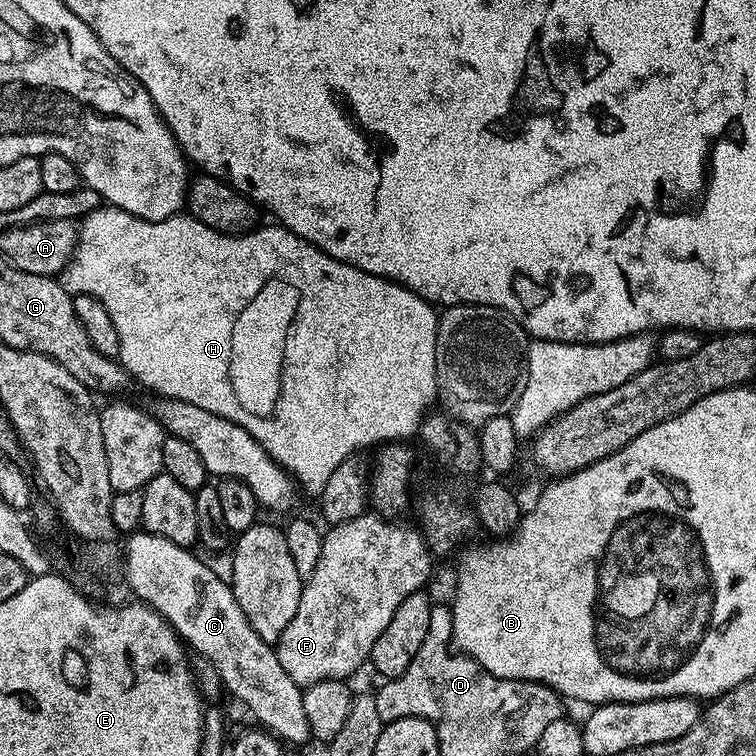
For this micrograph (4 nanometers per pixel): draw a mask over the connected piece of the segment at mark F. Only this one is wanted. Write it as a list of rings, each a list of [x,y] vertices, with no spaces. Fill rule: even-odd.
[[[365,514],[358,518],[350,518],[350,522],[333,524],[324,532],[322,558],[318,558],[318,566],[314,566],[314,574],[310,574],[303,581],[300,589],[298,610],[294,614],[294,618],[290,618],[290,626],[286,626],[286,630],[282,630],[279,640],[274,645],[276,657],[282,666],[282,670],[286,670],[286,674],[290,674],[290,678],[294,678],[296,684],[307,686],[314,682],[322,682],[323,680],[344,680],[348,678],[351,672],[358,671],[363,664],[366,664],[369,657],[371,657],[374,650],[374,642],[378,642],[379,636],[382,635],[382,630],[386,630],[387,624],[390,623],[390,618],[394,618],[394,610],[398,610],[398,606],[402,606],[402,602],[407,596],[421,591],[425,587],[424,583],[431,578],[434,556],[433,553],[429,552],[423,535],[415,527],[412,529],[407,528],[404,524],[392,523],[396,522],[379,514]]]

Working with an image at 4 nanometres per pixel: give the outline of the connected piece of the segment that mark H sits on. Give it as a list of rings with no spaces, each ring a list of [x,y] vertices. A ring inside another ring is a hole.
[[[111,206],[105,207],[103,212],[104,264],[73,263],[64,269],[62,283],[69,292],[77,296],[93,296],[98,298],[98,302],[102,302],[102,306],[106,306],[106,314],[110,314],[110,318],[114,321],[114,328],[118,330],[118,346],[120,347],[118,359],[120,363],[124,365],[124,368],[127,369],[129,375],[135,381],[137,379],[140,383],[145,384],[150,391],[157,392],[157,397],[191,402],[193,406],[202,406],[202,410],[210,410],[210,414],[218,414],[222,418],[242,426],[242,430],[246,430],[246,434],[253,436],[262,446],[262,450],[266,450],[266,454],[270,454],[270,458],[274,458],[280,463],[288,471],[288,475],[296,481],[297,485],[303,491],[305,488],[312,495],[312,498],[319,497],[322,486],[326,486],[326,482],[330,479],[330,474],[334,474],[334,470],[338,470],[338,466],[342,466],[344,460],[355,457],[359,448],[368,448],[371,444],[380,446],[385,442],[400,442],[405,439],[403,436],[415,437],[419,433],[420,423],[422,423],[425,416],[429,415],[431,408],[428,407],[431,406],[432,400],[434,404],[438,396],[436,391],[436,321],[438,312],[433,305],[429,304],[427,300],[423,300],[419,294],[411,292],[409,288],[405,288],[402,284],[396,284],[392,280],[383,280],[381,276],[363,272],[354,266],[344,264],[341,260],[335,260],[333,256],[326,255],[320,248],[316,248],[313,244],[306,242],[298,234],[294,234],[289,228],[283,226],[275,226],[276,228],[263,228],[263,226],[260,226],[253,231],[245,232],[242,236],[229,236],[226,232],[219,232],[202,222],[198,222],[190,214],[177,214],[165,220],[143,220],[134,214]]]

